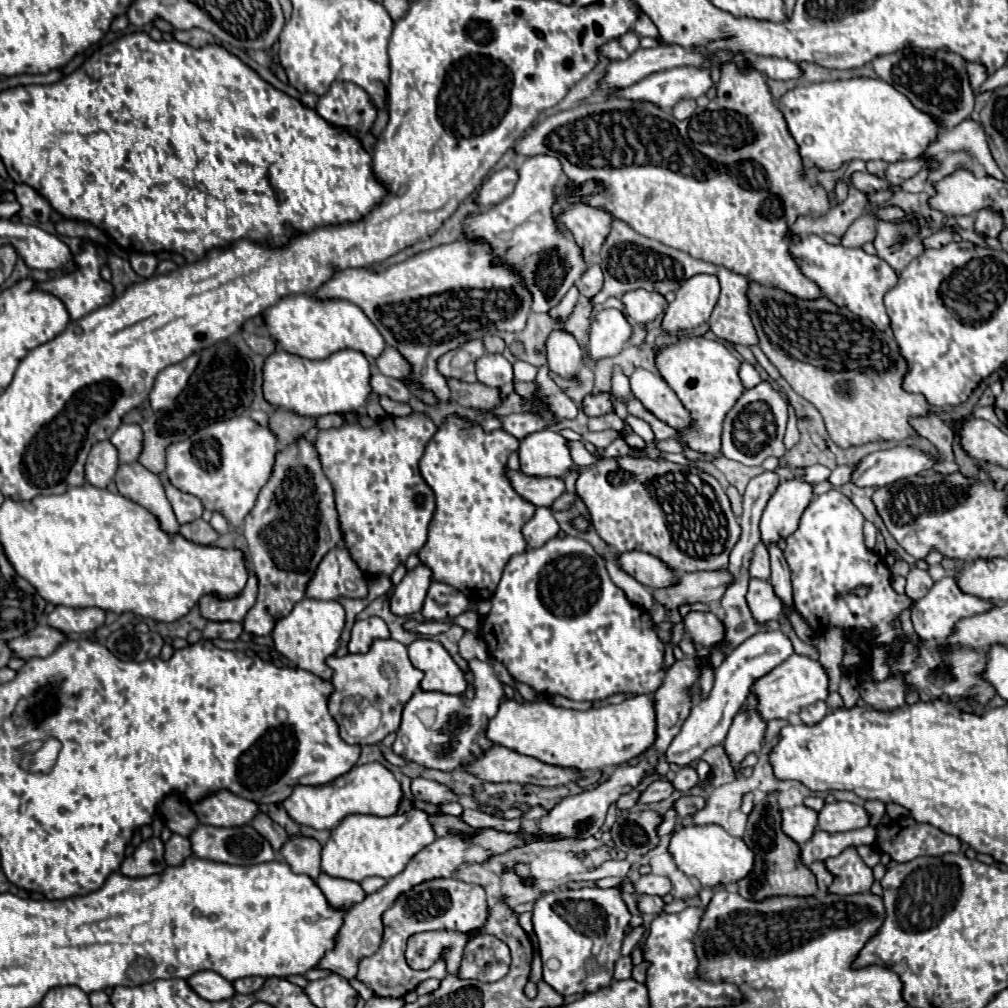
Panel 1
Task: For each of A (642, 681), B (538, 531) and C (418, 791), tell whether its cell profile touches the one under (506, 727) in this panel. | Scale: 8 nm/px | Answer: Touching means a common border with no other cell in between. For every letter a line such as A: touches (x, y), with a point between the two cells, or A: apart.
A: touches (643, 693)
B: apart
C: apart

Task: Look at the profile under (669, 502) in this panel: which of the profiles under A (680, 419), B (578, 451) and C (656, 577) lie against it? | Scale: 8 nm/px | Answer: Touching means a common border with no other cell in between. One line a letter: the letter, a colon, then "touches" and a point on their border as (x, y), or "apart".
A: apart
B: touches (586, 465)
C: touches (650, 554)

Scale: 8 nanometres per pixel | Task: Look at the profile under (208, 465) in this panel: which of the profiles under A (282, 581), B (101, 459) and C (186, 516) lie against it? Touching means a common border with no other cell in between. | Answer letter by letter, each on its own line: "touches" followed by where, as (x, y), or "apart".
A: touches (261, 488)
B: apart
C: touches (186, 492)

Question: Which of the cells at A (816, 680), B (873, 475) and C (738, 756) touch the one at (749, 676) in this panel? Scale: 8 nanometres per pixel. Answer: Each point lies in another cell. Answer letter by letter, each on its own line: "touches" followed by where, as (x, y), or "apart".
A: touches (769, 671)
B: apart
C: touches (734, 716)

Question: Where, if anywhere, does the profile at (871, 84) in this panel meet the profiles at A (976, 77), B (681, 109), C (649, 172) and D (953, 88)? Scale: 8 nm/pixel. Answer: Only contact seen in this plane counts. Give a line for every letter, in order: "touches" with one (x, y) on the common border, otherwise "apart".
A: apart
B: apart
C: touches (792, 136)
D: touches (911, 101)

